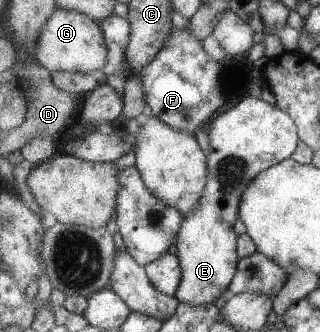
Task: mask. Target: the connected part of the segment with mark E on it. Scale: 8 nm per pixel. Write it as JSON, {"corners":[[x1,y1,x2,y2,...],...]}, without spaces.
{"corners":[[249,95,238,104,228,109,220,116,216,116,207,125,210,138,209,149,206,150,209,177,207,186,199,207,187,215,177,238,177,252,183,268,182,282,175,294,181,303,198,305,211,305,220,298,220,294,227,292,231,282,239,271,239,252,237,251,239,235,234,232,234,224,238,222,240,203,244,198,247,188,254,182,260,172,280,164,283,160,290,159,302,142,296,121,277,104,268,102]]}

